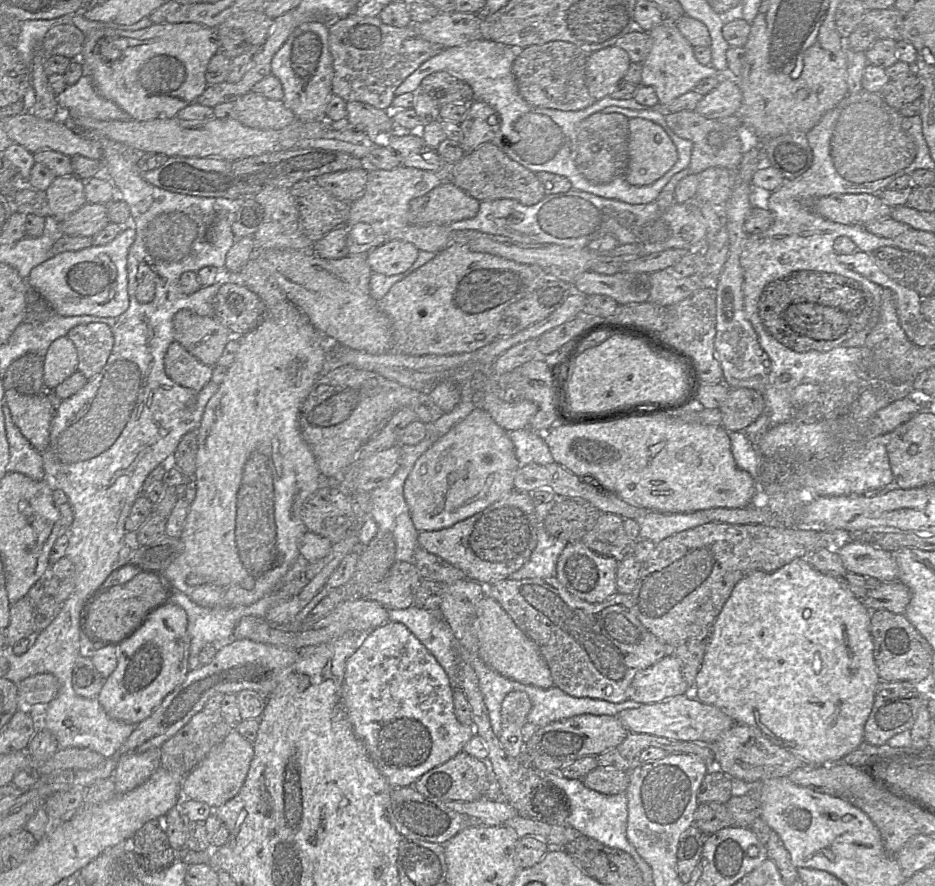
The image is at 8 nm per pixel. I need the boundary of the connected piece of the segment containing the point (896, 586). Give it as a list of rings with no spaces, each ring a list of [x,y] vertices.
[[[900,581],[881,582],[875,589],[867,591],[862,603],[872,612],[888,610],[896,614],[904,614],[911,600],[910,589]]]

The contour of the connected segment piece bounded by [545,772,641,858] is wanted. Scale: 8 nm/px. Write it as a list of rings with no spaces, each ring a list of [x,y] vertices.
[[[548,772],[545,774],[552,782],[562,788],[569,798],[571,807],[571,812],[567,819],[567,825],[569,827],[606,846],[620,849],[630,854],[633,858],[641,858],[626,835],[628,819],[626,792],[616,795],[604,795],[587,788],[582,780],[567,779],[559,772]]]

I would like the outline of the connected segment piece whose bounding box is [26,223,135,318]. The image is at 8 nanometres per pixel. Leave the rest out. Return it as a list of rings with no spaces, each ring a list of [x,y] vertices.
[[[130,223],[110,243],[91,245],[78,251],[55,254],[35,266],[26,283],[37,290],[61,316],[92,315],[117,318],[129,307],[127,291],[127,255],[135,240],[135,229]]]

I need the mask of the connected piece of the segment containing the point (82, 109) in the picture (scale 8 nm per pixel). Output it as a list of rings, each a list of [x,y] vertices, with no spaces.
[[[82,75],[76,83],[74,83],[73,85],[67,85],[66,88],[56,96],[56,101],[59,105],[62,115],[68,115],[66,120],[68,120],[70,116],[86,116],[102,121],[128,120],[130,118],[128,114],[124,110],[122,110],[117,104],[105,99],[96,91],[89,75]]]

